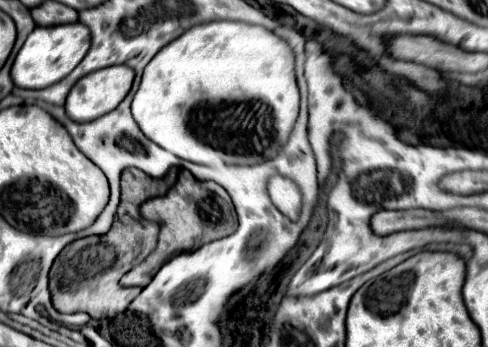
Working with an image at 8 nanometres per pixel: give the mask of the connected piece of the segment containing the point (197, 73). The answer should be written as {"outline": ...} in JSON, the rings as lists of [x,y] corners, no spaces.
{"outline":[[[216,20],[192,26],[166,44],[148,62],[132,100],[132,116],[140,130],[160,148],[196,164],[260,164],[286,144],[298,118],[300,94],[294,76],[294,52],[274,32],[248,22]]]}

